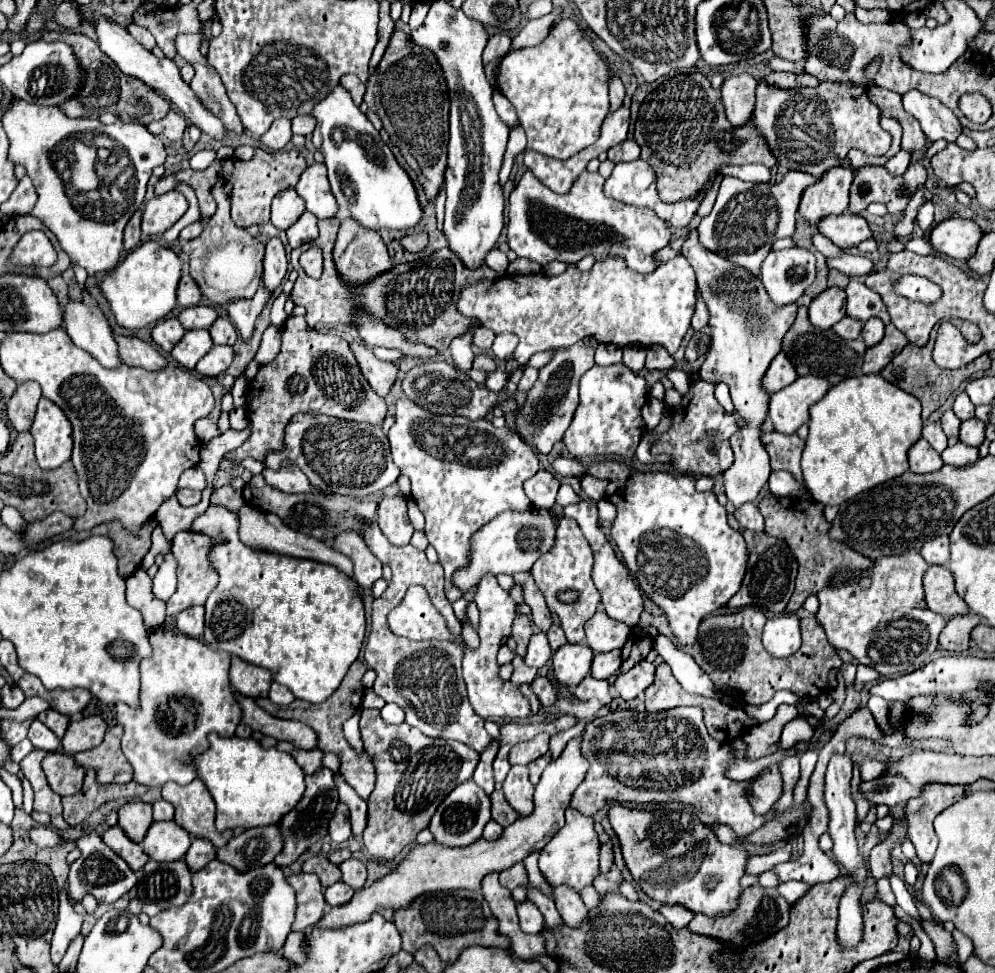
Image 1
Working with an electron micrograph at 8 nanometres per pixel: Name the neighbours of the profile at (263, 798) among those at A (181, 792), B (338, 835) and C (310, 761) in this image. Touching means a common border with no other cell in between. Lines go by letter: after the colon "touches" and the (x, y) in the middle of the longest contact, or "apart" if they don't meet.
A: touches (214, 804)
B: apart
C: touches (296, 763)

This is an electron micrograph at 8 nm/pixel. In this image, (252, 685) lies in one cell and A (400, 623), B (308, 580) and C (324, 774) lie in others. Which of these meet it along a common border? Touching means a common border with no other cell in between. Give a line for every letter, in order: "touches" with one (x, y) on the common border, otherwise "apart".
A: apart
B: touches (255, 665)
C: apart

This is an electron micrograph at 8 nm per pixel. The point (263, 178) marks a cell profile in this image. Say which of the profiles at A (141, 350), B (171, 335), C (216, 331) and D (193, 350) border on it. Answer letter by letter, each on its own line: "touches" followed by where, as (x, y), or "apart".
A: apart
B: apart
C: apart
D: apart

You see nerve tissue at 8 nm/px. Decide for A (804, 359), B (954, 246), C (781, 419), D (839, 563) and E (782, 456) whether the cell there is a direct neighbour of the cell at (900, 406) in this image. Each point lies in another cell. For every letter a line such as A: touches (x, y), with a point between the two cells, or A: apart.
A: touches (846, 378)
B: apart
C: touches (815, 403)
D: touches (817, 501)
E: touches (800, 462)

